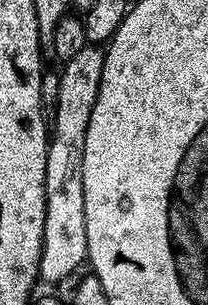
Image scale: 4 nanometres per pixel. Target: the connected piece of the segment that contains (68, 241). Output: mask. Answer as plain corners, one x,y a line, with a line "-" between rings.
87,45
76,57
60,67
60,85
52,130
46,144
46,212
44,237
38,273
41,282
58,283
66,279
78,266
87,262
88,229
84,221
84,137
92,109
98,100
100,77
104,73
106,56
98,45

